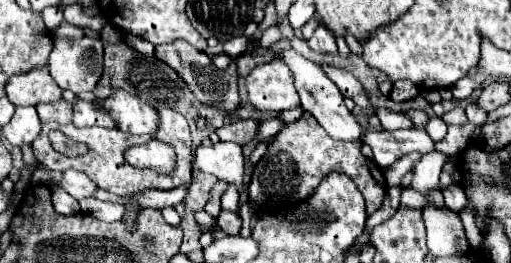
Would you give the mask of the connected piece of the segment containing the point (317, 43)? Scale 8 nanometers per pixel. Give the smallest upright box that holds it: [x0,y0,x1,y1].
[307,26,337,54]

